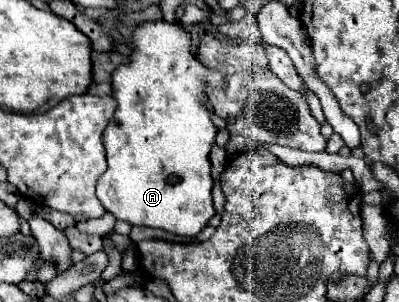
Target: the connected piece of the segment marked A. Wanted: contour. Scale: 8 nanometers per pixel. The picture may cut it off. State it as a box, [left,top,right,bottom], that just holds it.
[96,20,226,236]

